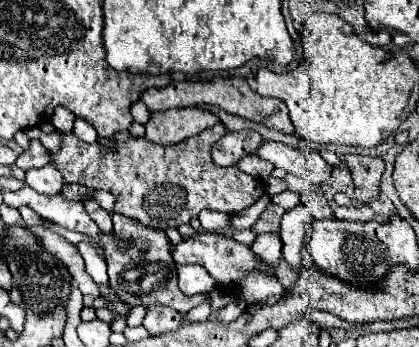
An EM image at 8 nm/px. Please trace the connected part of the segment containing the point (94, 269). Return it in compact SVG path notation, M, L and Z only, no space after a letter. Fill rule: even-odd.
M86 242L76 244L76 248L78 248L80 256L84 258L86 270L90 272L90 276L94 278L94 282L100 284L100 286L108 286L108 274L106 274L106 262L104 262L104 258L100 258L96 254L96 250L90 244L86 244Z

